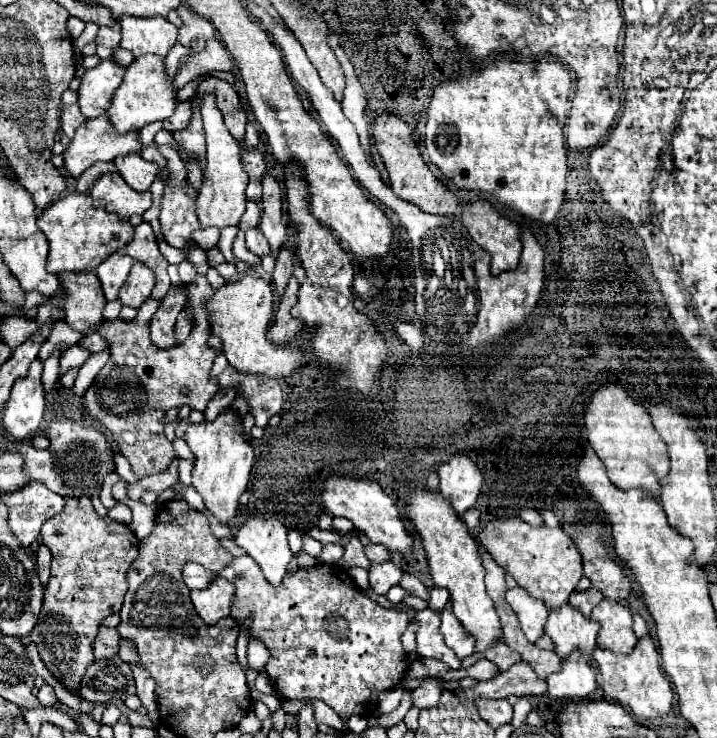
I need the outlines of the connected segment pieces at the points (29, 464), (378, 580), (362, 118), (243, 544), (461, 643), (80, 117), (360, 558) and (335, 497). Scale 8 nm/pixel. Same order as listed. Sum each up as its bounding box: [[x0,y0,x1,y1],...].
[[10,444,86,498],[370,562,404,594],[330,34,370,154],[234,516,292,586],[440,602,476,660],[60,104,86,138],[338,536,370,570],[322,476,412,554]]

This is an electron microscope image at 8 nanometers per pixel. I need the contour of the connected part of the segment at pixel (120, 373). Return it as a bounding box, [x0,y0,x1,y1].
[82,274,220,478]

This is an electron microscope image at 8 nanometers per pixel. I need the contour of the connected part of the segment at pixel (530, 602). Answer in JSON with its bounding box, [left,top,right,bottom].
[506,586,548,642]

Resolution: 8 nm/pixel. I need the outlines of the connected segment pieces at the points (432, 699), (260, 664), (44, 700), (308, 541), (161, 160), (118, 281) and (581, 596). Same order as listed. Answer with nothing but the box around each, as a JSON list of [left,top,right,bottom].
[[412,680,442,710],[248,638,268,670],[36,684,58,708],[302,531,322,558],[140,144,166,168],[96,252,134,302],[568,586,604,616]]

